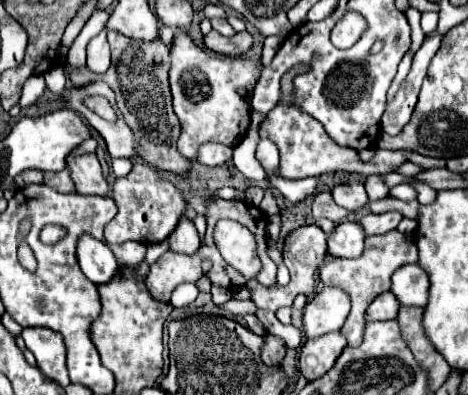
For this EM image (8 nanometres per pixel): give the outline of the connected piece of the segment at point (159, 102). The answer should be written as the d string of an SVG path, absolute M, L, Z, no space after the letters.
M109 32L109 44L113 54L113 64L105 74L89 72L87 66L79 70L71 70L69 78L73 86L85 86L93 80L103 80L111 86L111 90L117 94L117 106L127 122L127 126L137 136L137 154L155 170L165 170L173 174L185 174L189 172L191 162L185 160L177 152L177 140L179 140L179 120L171 108L171 92L169 92L169 50L161 40L157 42L135 42L119 32Z

